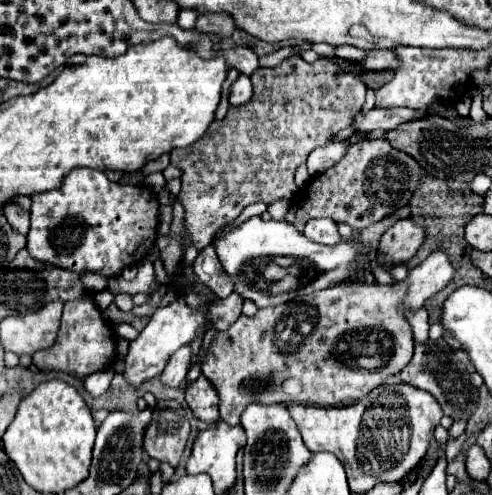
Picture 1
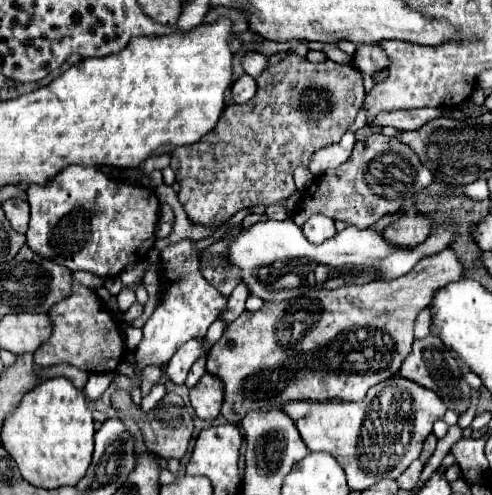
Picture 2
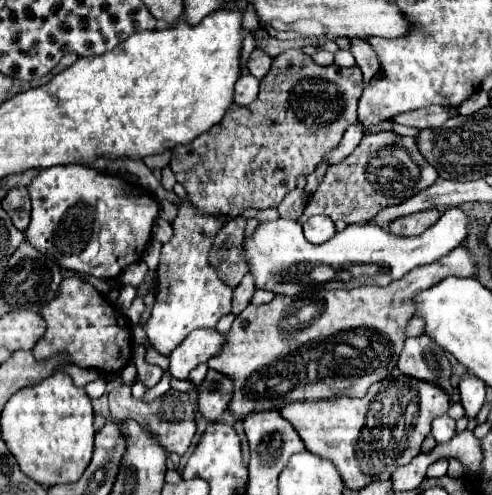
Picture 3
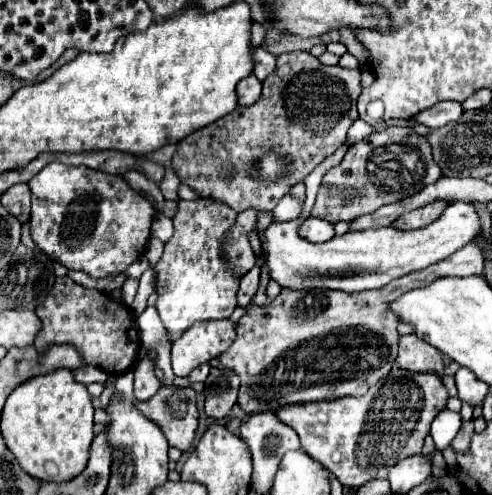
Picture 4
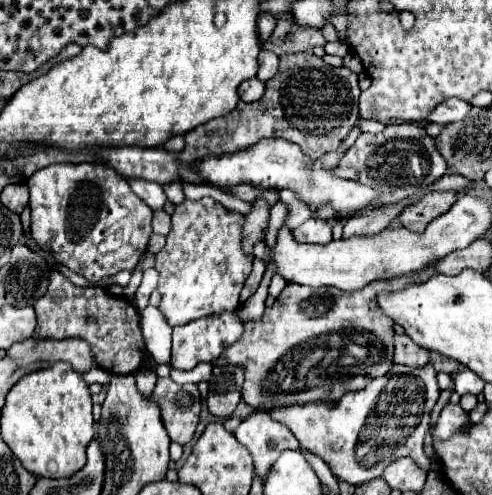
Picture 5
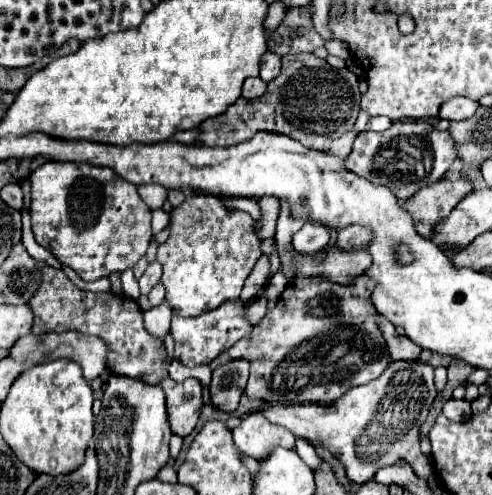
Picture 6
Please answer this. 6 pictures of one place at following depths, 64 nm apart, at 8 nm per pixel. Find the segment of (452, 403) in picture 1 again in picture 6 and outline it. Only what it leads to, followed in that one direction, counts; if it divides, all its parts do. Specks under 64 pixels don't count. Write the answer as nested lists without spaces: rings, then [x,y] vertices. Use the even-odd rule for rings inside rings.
[[[378,316],[378,324],[384,332],[386,344],[390,348],[390,356],[392,360],[404,360],[404,362],[418,362],[422,348],[418,344],[414,344],[408,336],[400,336],[394,330],[394,324],[390,324],[388,320],[384,320],[384,316]]]

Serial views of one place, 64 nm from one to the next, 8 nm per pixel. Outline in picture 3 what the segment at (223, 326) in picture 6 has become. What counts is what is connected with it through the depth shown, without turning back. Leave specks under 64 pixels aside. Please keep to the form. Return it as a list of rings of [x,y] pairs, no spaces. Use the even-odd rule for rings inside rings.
[[[214,328],[192,332],[192,336],[188,336],[170,354],[170,374],[178,380],[186,380],[192,368],[220,352],[220,344],[224,344],[224,336],[218,334]]]

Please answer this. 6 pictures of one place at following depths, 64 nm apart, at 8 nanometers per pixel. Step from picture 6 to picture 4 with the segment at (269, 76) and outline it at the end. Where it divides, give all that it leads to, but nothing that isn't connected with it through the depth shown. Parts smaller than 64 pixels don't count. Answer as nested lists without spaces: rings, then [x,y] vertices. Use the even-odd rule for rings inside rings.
[[[256,48],[256,50],[252,52],[252,60],[254,60],[254,70],[252,70],[252,74],[254,74],[258,80],[264,80],[268,74],[274,72],[276,56],[272,56],[270,52],[266,52],[264,48]]]

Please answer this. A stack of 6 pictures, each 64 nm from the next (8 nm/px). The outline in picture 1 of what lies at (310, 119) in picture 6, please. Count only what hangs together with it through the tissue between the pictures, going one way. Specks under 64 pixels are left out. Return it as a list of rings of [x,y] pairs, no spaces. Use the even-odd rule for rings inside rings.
[[[294,54],[276,68],[258,68],[250,78],[254,94],[246,104],[230,108],[224,120],[212,122],[204,136],[192,146],[174,148],[170,152],[170,162],[184,170],[180,178],[182,190],[178,196],[186,208],[184,244],[194,246],[198,252],[212,244],[216,230],[232,224],[248,204],[292,200],[292,196],[298,192],[298,186],[294,184],[296,168],[306,162],[314,148],[328,144],[336,132],[348,128],[348,120],[352,120],[352,116],[356,116],[356,112],[360,112],[364,106],[366,86],[354,74],[340,70],[328,58],[308,64],[298,54]]]

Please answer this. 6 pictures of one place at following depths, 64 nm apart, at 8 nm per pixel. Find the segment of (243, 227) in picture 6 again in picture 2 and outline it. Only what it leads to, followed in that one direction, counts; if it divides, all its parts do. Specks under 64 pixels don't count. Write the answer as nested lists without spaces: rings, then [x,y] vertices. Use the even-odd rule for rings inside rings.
[[[182,240],[168,246],[160,254],[162,266],[162,300],[146,326],[142,328],[144,336],[140,344],[134,348],[134,364],[138,370],[146,366],[162,368],[168,364],[172,354],[190,338],[204,338],[208,326],[218,320],[220,312],[224,312],[226,298],[202,276],[200,272],[200,254],[192,250],[192,240]]]

